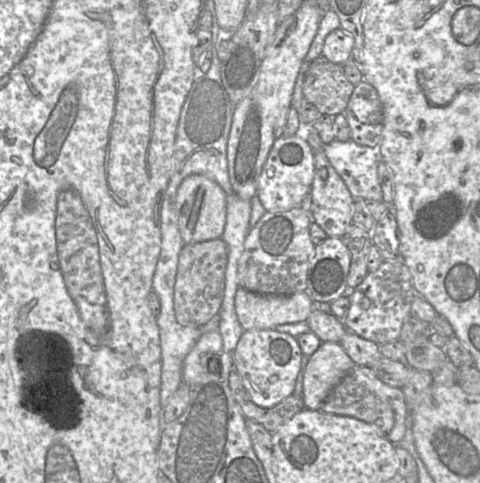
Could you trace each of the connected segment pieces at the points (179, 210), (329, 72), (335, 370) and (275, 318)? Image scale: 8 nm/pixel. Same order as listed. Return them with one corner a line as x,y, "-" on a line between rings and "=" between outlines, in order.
203,175
187,176
176,195
176,213
182,240
195,244
222,237
226,225
226,194
213,180
=
319,56
309,66
303,83
303,96
322,115
342,114
354,85
347,79
343,65
=
322,342
308,360
303,378
305,409
320,411
333,388
356,364
340,343
=
239,287
235,296
235,310
244,331
274,330
279,325
307,321
314,310
314,301
307,292
289,296
261,295

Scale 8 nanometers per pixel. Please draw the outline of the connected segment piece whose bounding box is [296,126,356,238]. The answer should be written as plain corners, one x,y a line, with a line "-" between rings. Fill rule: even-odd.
302,126
301,133
296,136
302,136
311,146
315,154
315,176
310,191
312,199
312,220
324,230
328,237
341,238
352,223
356,199
351,195
344,181
325,156
323,152
325,144
322,142
317,131
311,126

